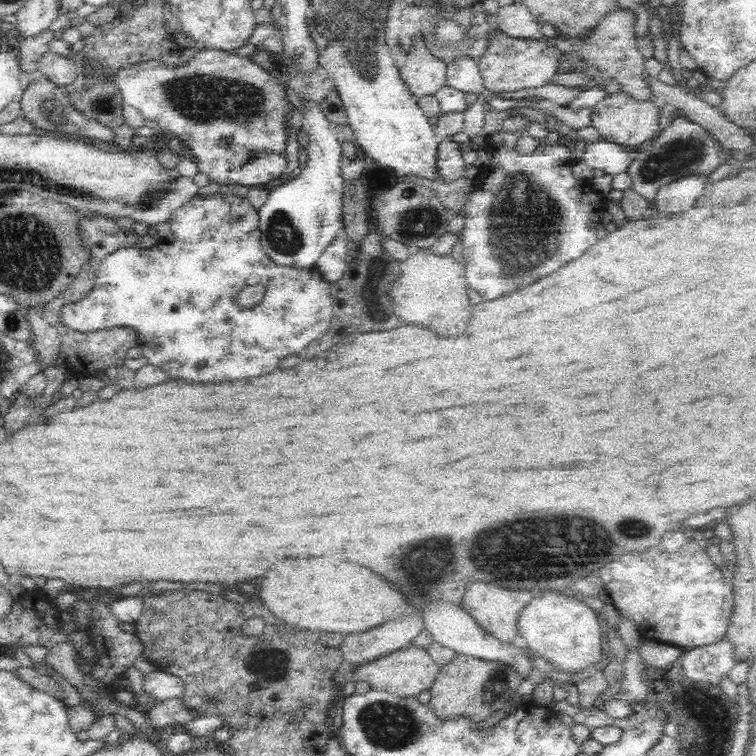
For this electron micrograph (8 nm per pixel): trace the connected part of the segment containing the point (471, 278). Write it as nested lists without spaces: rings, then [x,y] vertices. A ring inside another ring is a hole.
[[[529,97],[531,98],[532,108],[530,106],[524,106],[524,108],[510,108],[507,112],[510,114],[514,114],[514,116],[522,115],[526,122],[526,126],[522,128],[522,130],[518,130],[516,132],[506,132],[505,130],[498,130],[494,136],[490,136],[486,142],[487,145],[485,149],[492,153],[492,158],[489,163],[483,164],[479,167],[479,173],[477,174],[477,183],[475,191],[469,196],[468,200],[464,202],[463,208],[460,208],[458,212],[464,218],[464,227],[462,228],[462,252],[464,256],[464,260],[466,261],[465,265],[465,277],[468,282],[468,286],[470,288],[474,288],[484,300],[494,300],[494,298],[500,298],[500,296],[504,296],[504,294],[508,294],[508,292],[512,292],[512,290],[516,290],[516,288],[524,288],[524,286],[528,286],[528,284],[534,284],[536,280],[540,280],[540,278],[544,278],[544,276],[548,276],[550,272],[554,272],[556,268],[562,268],[566,262],[570,262],[570,260],[574,260],[574,258],[578,258],[578,256],[582,256],[592,244],[596,244],[596,234],[598,232],[599,227],[602,227],[607,220],[606,215],[606,199],[605,196],[600,196],[592,186],[590,186],[589,179],[576,179],[574,174],[572,174],[571,168],[575,160],[572,159],[573,147],[566,147],[562,144],[554,145],[554,146],[541,146],[538,145],[537,148],[532,152],[532,154],[528,155],[520,155],[518,151],[516,151],[516,142],[522,136],[532,136],[532,138],[536,138],[536,140],[544,140],[548,134],[550,134],[551,130],[547,127],[547,122],[550,120],[556,120],[556,117],[552,115],[552,113],[544,113],[544,111],[540,111],[536,109],[535,102],[538,99],[537,97]]]

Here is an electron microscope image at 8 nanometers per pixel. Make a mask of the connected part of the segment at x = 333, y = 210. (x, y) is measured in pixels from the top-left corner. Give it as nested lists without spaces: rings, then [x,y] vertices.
[[[300,95],[303,102],[302,130],[308,134],[307,156],[302,161],[301,172],[290,181],[280,182],[269,188],[266,202],[259,210],[259,229],[264,252],[280,267],[315,267],[324,249],[343,232],[343,184],[346,181],[341,171],[342,146],[336,139],[334,125],[328,121],[320,109],[320,103],[307,100]]]

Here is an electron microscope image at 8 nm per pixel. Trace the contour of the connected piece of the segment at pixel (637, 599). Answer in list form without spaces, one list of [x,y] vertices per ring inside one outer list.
[[[687,542],[674,554],[654,546],[630,550],[598,571],[610,598],[609,609],[632,619],[644,640],[698,648],[724,639],[733,608],[733,587],[698,543]]]

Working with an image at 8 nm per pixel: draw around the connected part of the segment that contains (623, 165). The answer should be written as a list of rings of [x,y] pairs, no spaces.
[[[599,138],[593,143],[585,145],[582,160],[588,168],[596,168],[608,174],[627,172],[631,160],[628,159],[628,150],[622,145],[608,142]]]

